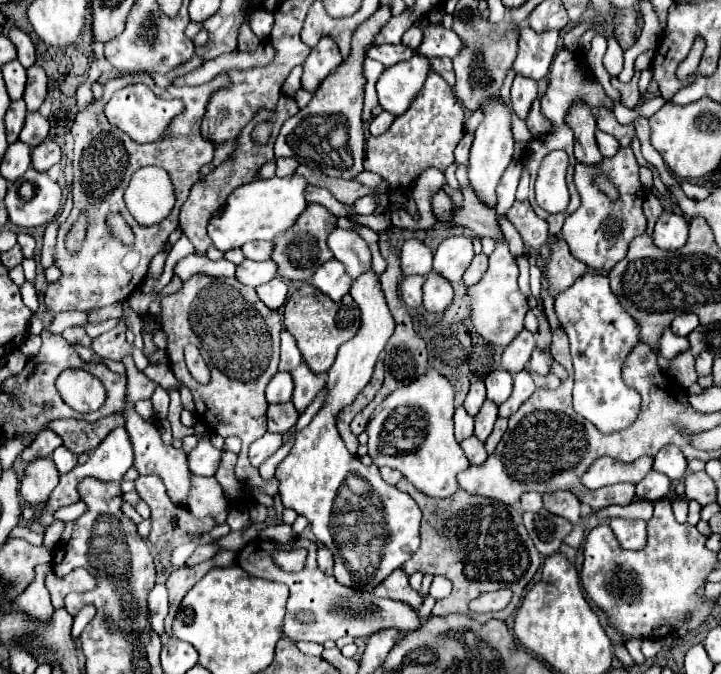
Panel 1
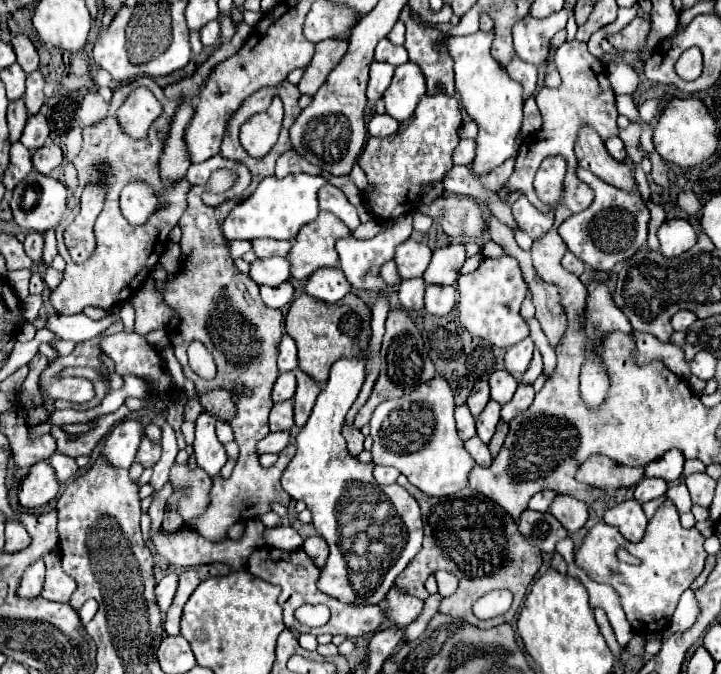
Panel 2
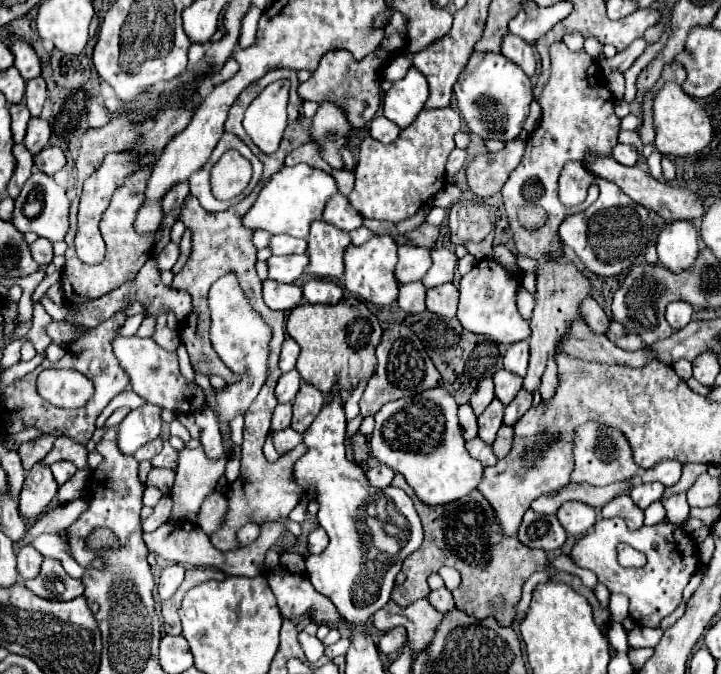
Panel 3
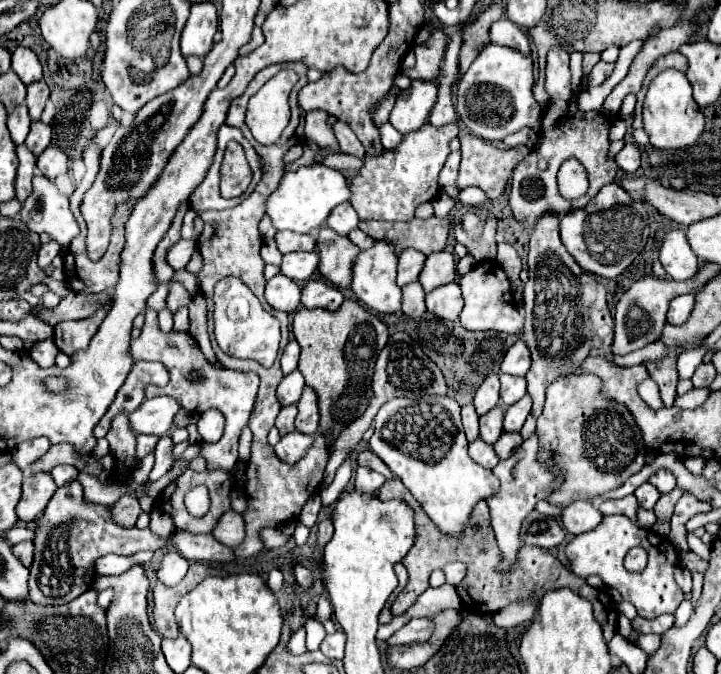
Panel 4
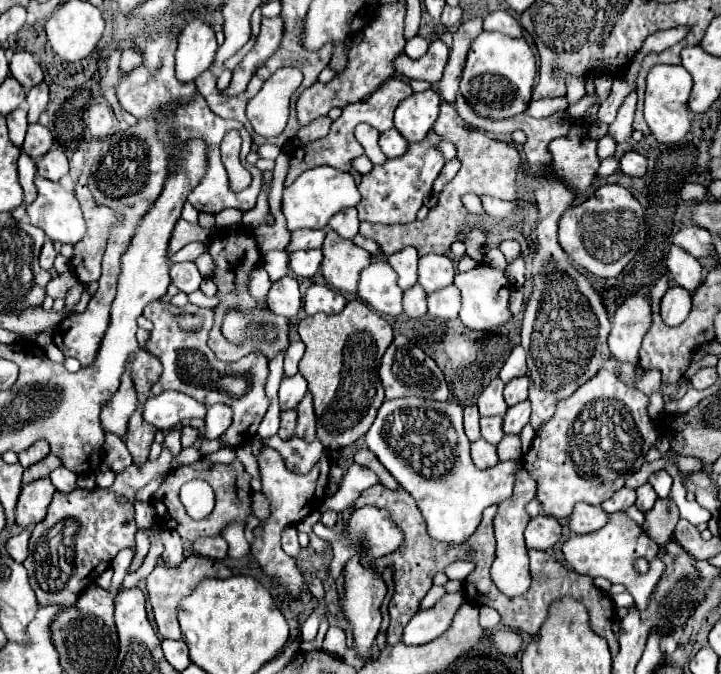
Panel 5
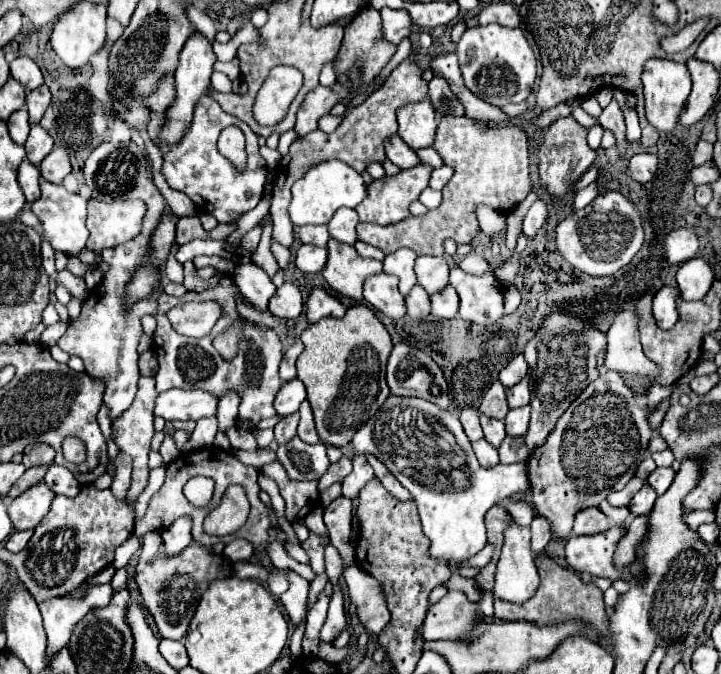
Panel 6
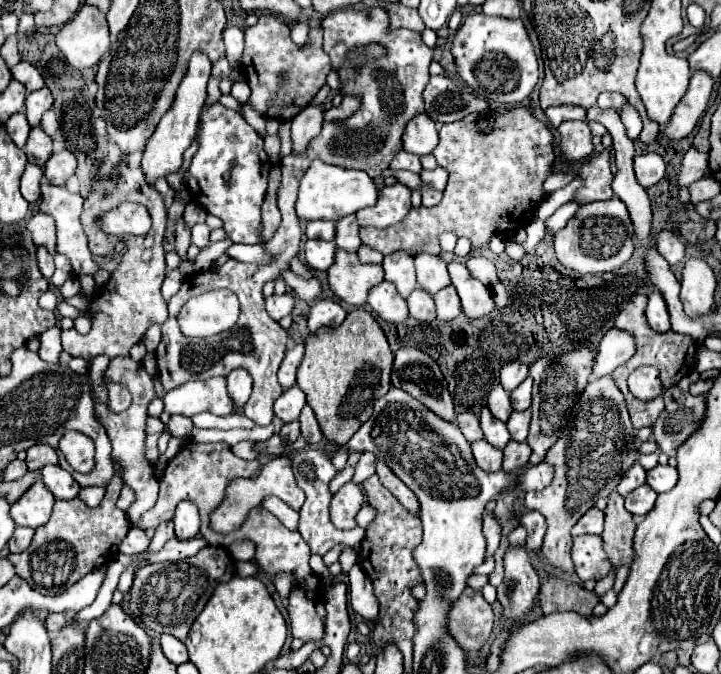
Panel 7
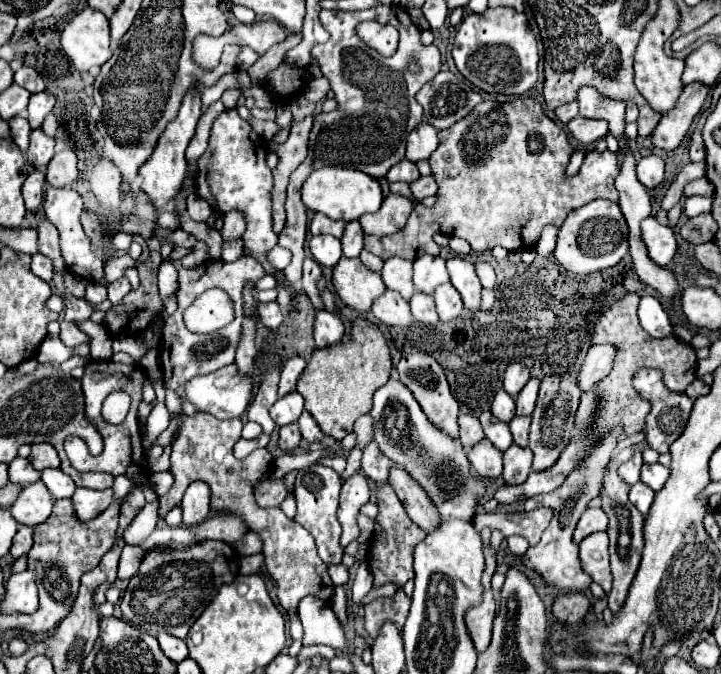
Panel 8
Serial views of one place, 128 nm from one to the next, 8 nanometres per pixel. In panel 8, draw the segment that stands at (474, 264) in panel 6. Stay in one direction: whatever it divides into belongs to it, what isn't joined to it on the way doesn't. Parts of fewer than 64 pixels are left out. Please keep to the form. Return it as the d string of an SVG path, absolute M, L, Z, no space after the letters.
M478 262L476 264L476 274L478 274L484 288L494 288L496 274L494 274L494 268L488 262Z

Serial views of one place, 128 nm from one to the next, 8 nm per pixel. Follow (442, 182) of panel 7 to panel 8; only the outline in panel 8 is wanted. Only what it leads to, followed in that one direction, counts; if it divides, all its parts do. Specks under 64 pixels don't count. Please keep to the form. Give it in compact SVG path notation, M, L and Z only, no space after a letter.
M430 174L430 176L420 176L416 182L410 184L410 190L414 194L414 198L420 202L426 196L434 196L438 192L438 184L436 184L436 178Z

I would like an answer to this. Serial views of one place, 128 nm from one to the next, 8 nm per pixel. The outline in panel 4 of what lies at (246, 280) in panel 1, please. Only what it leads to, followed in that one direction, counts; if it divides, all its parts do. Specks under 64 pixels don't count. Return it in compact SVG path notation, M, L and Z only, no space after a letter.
M292 252L282 256L280 274L292 278L292 280L308 280L310 274L318 266L318 254L316 252Z

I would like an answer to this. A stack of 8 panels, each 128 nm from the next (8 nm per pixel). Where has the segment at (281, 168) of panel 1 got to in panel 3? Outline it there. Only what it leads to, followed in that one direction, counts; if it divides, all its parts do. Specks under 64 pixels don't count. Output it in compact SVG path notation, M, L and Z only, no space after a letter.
M302 144L300 148L296 148L296 150L292 150L290 154L288 154L288 158L286 158L286 166L296 166L296 164L300 164L300 162L306 162L306 164L310 164L310 166L316 166L316 168L320 168L320 170L324 170L324 172L332 172L332 168L324 162L324 160L320 160L318 158L318 150L316 150L316 146L314 144Z

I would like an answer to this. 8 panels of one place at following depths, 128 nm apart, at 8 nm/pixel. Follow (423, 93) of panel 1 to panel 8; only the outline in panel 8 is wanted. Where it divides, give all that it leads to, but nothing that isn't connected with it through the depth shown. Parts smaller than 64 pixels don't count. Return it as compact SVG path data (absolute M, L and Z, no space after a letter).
M390 192L384 198L384 206L380 206L378 212L362 214L358 218L358 222L364 230L364 234L388 236L388 234L398 232L406 224L410 212L412 212L412 202L400 194Z

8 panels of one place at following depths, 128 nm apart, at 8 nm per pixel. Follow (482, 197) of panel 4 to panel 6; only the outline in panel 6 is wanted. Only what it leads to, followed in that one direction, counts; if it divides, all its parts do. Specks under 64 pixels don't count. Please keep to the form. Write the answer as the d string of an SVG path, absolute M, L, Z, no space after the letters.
M538 200L530 206L530 210L526 212L524 220L522 220L522 232L532 238L536 234L536 230L546 222L546 202Z

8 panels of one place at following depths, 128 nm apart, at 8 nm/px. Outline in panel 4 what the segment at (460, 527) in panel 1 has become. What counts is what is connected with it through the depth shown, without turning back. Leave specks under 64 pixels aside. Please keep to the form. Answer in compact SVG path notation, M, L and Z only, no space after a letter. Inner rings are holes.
M400 478L386 480L384 486L378 492L378 498L382 498L382 500L402 498L404 502L408 502L414 508L414 518L416 518L416 542L414 542L412 550L406 554L406 558L402 560L402 564L406 566L406 570L410 574L410 580L408 580L406 588L398 594L394 604L392 604L392 614L394 616L404 614L416 602L416 598L430 586L429 577L436 568L444 568L444 564L458 560L458 562L464 562L466 568L468 568L462 584L458 586L458 596L462 598L462 608L466 612L496 614L498 610L502 610L510 602L522 600L522 598L530 596L532 592L542 596L546 590L566 586L572 592L576 592L582 598L586 598L594 606L594 616L602 626L606 642L610 642L610 638L616 634L618 614L616 614L616 604L610 598L610 594L606 590L598 590L598 588L588 586L584 578L580 578L580 576L572 574L570 570L566 570L548 550L537 546L524 545L517 553L517 566L506 573L499 574L496 572L496 568L500 564L500 550L498 550L498 544L496 544L496 538L494 538L494 532L490 528L488 506L486 506L484 500L480 500L474 506L474 510L472 510L472 514L468 518L468 526L464 526L464 530L460 534L450 536L450 534L444 534L442 530L436 530L436 524L424 514L424 510L420 508L416 498L404 488ZM598 596L600 596L600 600L598 600Z

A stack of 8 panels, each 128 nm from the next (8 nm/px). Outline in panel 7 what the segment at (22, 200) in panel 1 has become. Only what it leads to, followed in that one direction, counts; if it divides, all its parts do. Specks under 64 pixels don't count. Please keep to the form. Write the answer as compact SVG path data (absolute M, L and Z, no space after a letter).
M42 180L40 212L48 214L56 220L56 250L70 260L74 274L94 274L98 270L98 264L92 260L92 252L88 248L88 238L80 224L82 204L84 204L84 198L80 194L72 194L64 186L54 186L48 180Z

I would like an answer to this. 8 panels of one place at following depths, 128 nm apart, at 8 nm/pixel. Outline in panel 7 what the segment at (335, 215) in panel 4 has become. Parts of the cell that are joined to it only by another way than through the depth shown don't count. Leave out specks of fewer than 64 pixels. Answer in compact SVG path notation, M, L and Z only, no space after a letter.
M348 214L344 218L340 218L336 222L336 246L342 248L342 250L348 250L348 252L356 252L358 246L360 246L360 236L358 236L358 222L356 222L356 216L354 214Z

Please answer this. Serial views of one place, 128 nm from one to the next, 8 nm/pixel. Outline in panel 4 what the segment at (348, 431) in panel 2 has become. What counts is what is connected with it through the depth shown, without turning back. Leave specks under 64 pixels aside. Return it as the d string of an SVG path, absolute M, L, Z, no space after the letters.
M370 450L360 452L358 458L356 458L356 462L358 462L360 466L366 466L366 468L370 468L370 470L374 470L374 472L384 474L384 478L388 478L388 480L392 478L392 472L388 470L388 466L386 466L374 452L370 452Z

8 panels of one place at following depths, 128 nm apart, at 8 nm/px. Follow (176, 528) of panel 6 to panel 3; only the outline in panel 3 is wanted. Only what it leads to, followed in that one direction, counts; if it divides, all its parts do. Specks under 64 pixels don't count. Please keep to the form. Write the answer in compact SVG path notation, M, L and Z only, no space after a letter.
M180 564L164 568L162 576L160 576L160 582L158 582L158 594L160 594L160 598L162 600L172 598L172 594L178 590L178 586L182 584L182 580L184 580L184 568Z

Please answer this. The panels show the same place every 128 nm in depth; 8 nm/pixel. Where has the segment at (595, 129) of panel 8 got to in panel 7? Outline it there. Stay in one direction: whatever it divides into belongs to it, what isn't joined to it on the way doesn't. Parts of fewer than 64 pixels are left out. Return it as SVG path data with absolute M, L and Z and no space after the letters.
M586 120L562 122L558 126L558 132L560 132L560 154L566 164L580 162L592 156L592 132Z

